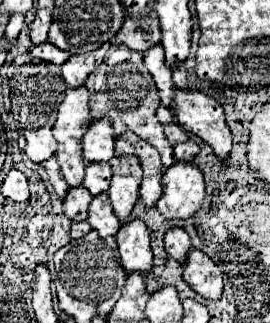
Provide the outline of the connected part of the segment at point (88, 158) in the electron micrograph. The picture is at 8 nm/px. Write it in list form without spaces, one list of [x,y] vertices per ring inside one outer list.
[[[100,119],[88,127],[82,139],[82,159],[84,163],[102,163],[114,157],[114,131],[108,119]]]

